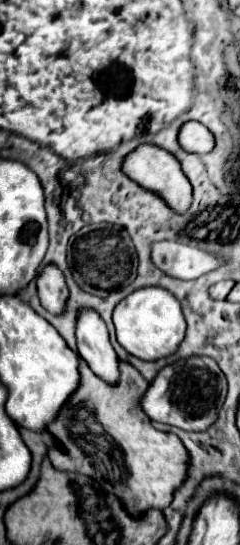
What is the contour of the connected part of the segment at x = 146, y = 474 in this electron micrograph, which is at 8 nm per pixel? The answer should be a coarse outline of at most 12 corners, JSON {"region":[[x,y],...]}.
{"region":[[121,361],[87,365],[49,427],[59,471],[115,493],[131,517],[163,511],[191,457],[139,401]]}

